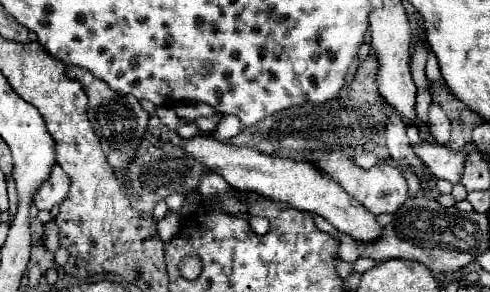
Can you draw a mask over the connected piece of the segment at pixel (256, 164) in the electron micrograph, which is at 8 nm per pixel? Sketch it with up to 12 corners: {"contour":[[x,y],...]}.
{"contour":[[201,134],[183,148],[237,190],[319,214],[357,242],[383,226],[309,162]]}

